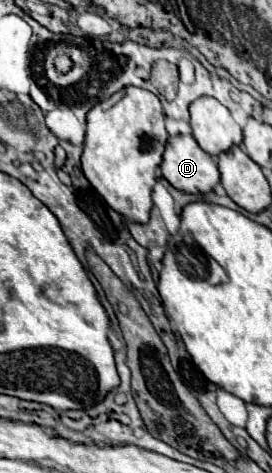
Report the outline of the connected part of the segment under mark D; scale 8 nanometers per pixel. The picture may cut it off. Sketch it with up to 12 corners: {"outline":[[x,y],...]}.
{"outline":[[191,135],[169,137],[161,173],[175,189],[211,193],[215,161]]}

